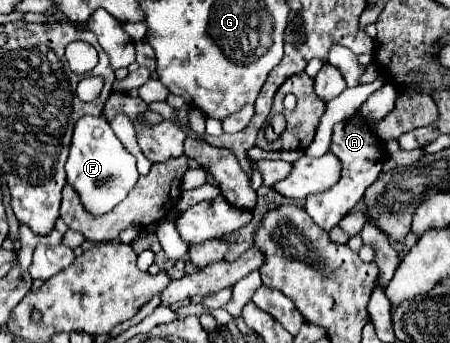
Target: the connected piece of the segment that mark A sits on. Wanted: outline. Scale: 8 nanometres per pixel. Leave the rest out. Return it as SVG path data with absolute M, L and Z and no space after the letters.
M388 82L382 88L378 88L374 94L370 94L370 98L356 110L356 114L334 126L330 152L336 154L342 162L342 178L328 192L312 194L306 198L306 212L326 232L330 232L342 220L342 216L348 214L352 206L364 196L366 188L374 180L378 180L386 162L386 154L380 150L380 138L376 136L376 120L386 118L392 112L396 98L398 98L398 88Z

